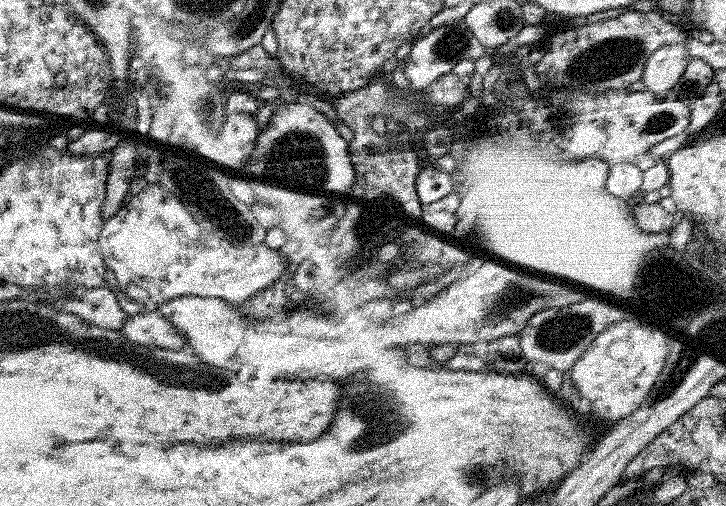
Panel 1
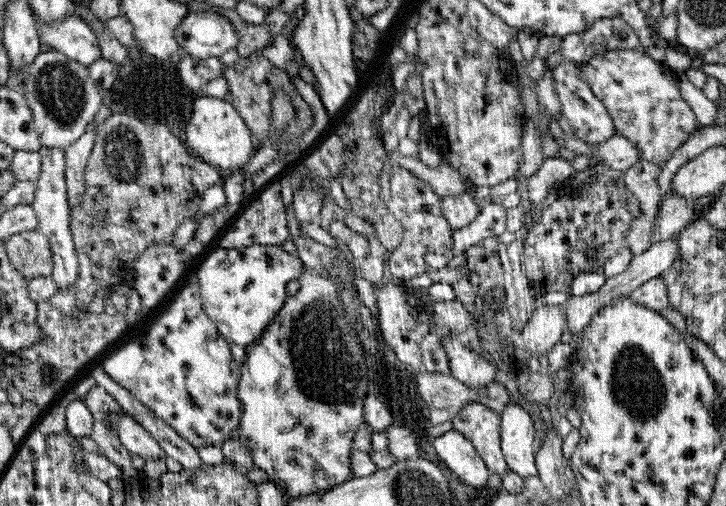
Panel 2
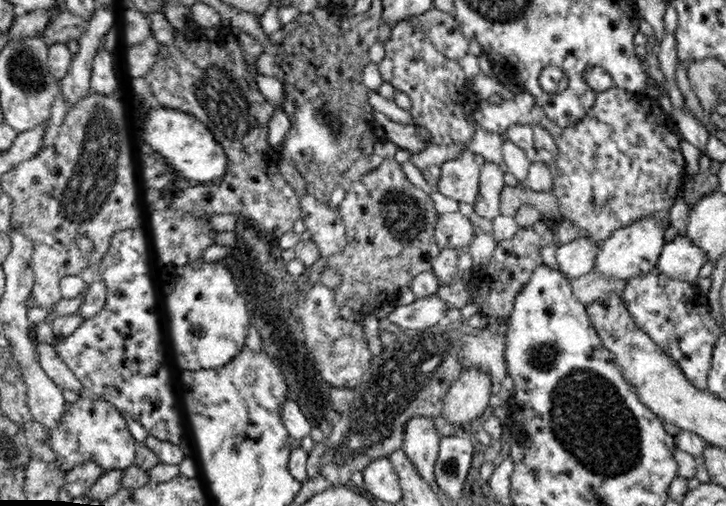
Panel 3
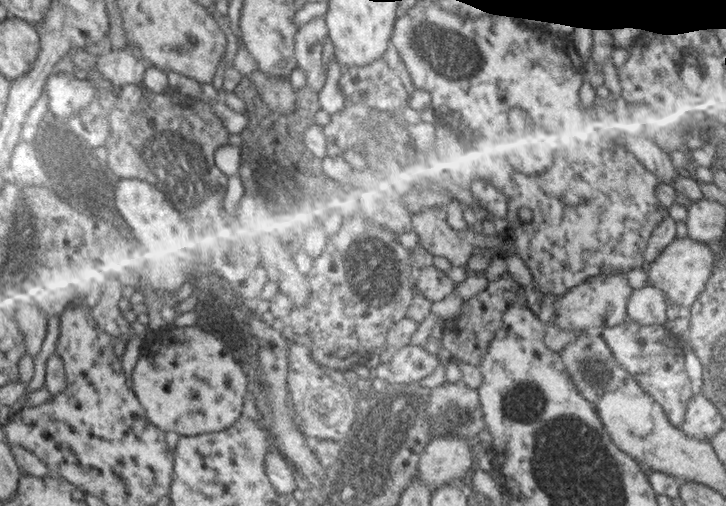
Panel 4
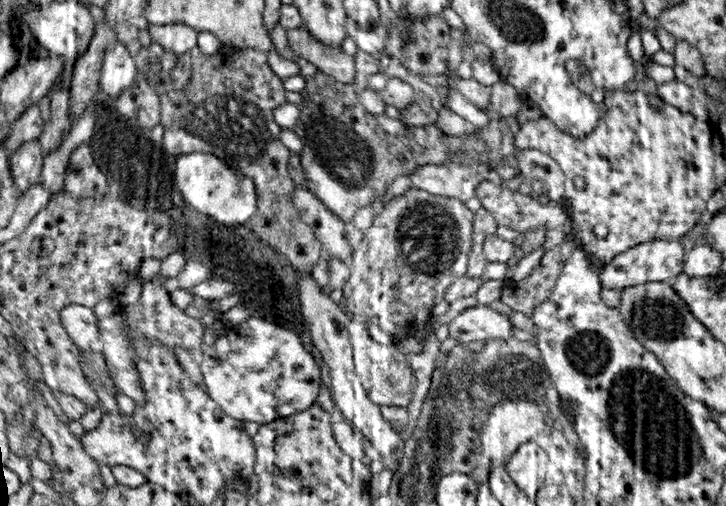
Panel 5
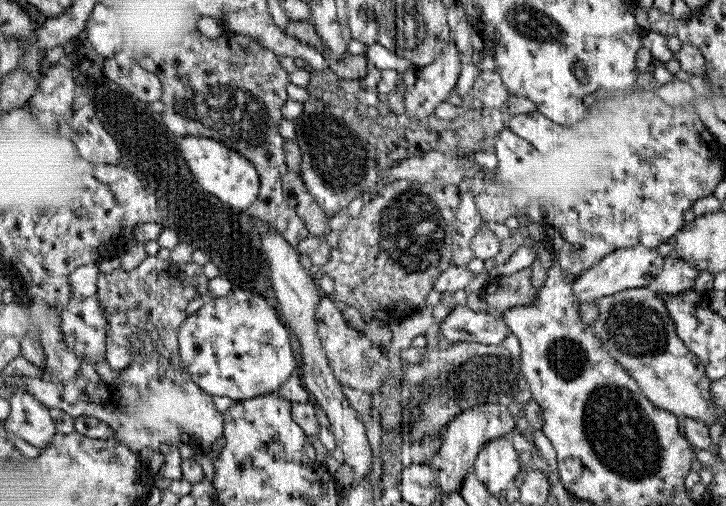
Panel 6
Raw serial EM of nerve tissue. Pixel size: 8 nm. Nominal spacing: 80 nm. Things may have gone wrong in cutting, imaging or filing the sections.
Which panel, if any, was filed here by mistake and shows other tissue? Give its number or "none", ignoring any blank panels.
1

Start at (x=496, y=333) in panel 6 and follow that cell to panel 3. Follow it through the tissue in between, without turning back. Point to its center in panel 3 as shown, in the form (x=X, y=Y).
(x=423, y=313)

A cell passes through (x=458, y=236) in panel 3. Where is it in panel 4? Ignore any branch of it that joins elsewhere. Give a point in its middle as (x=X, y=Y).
(x=432, y=283)

